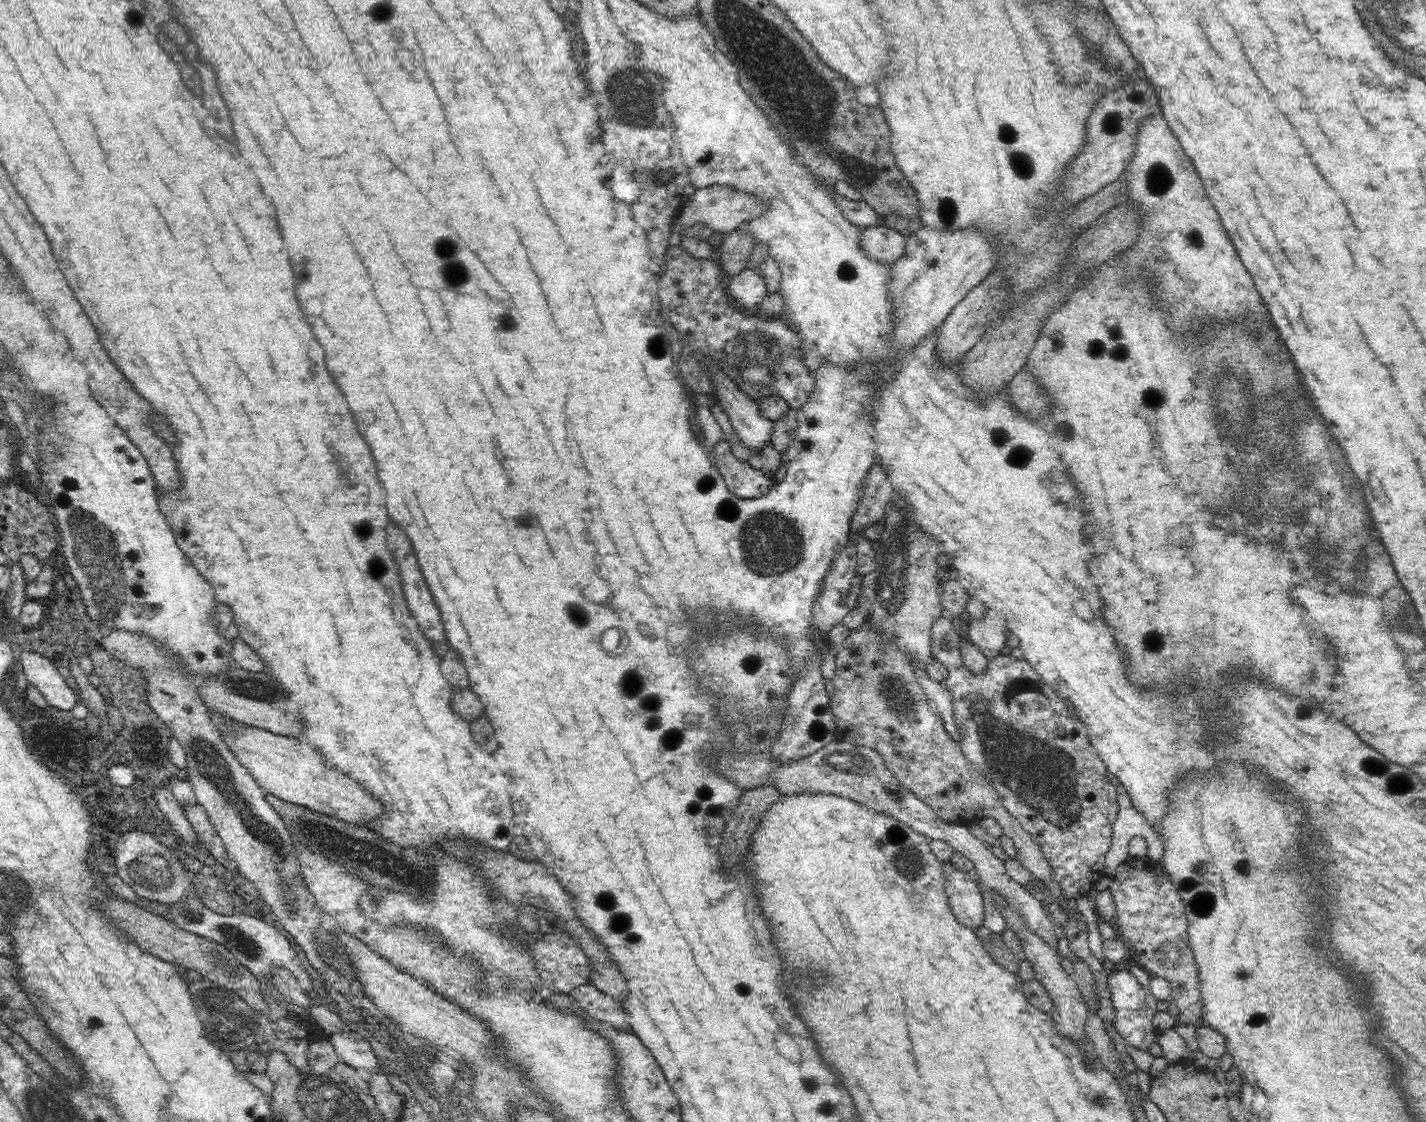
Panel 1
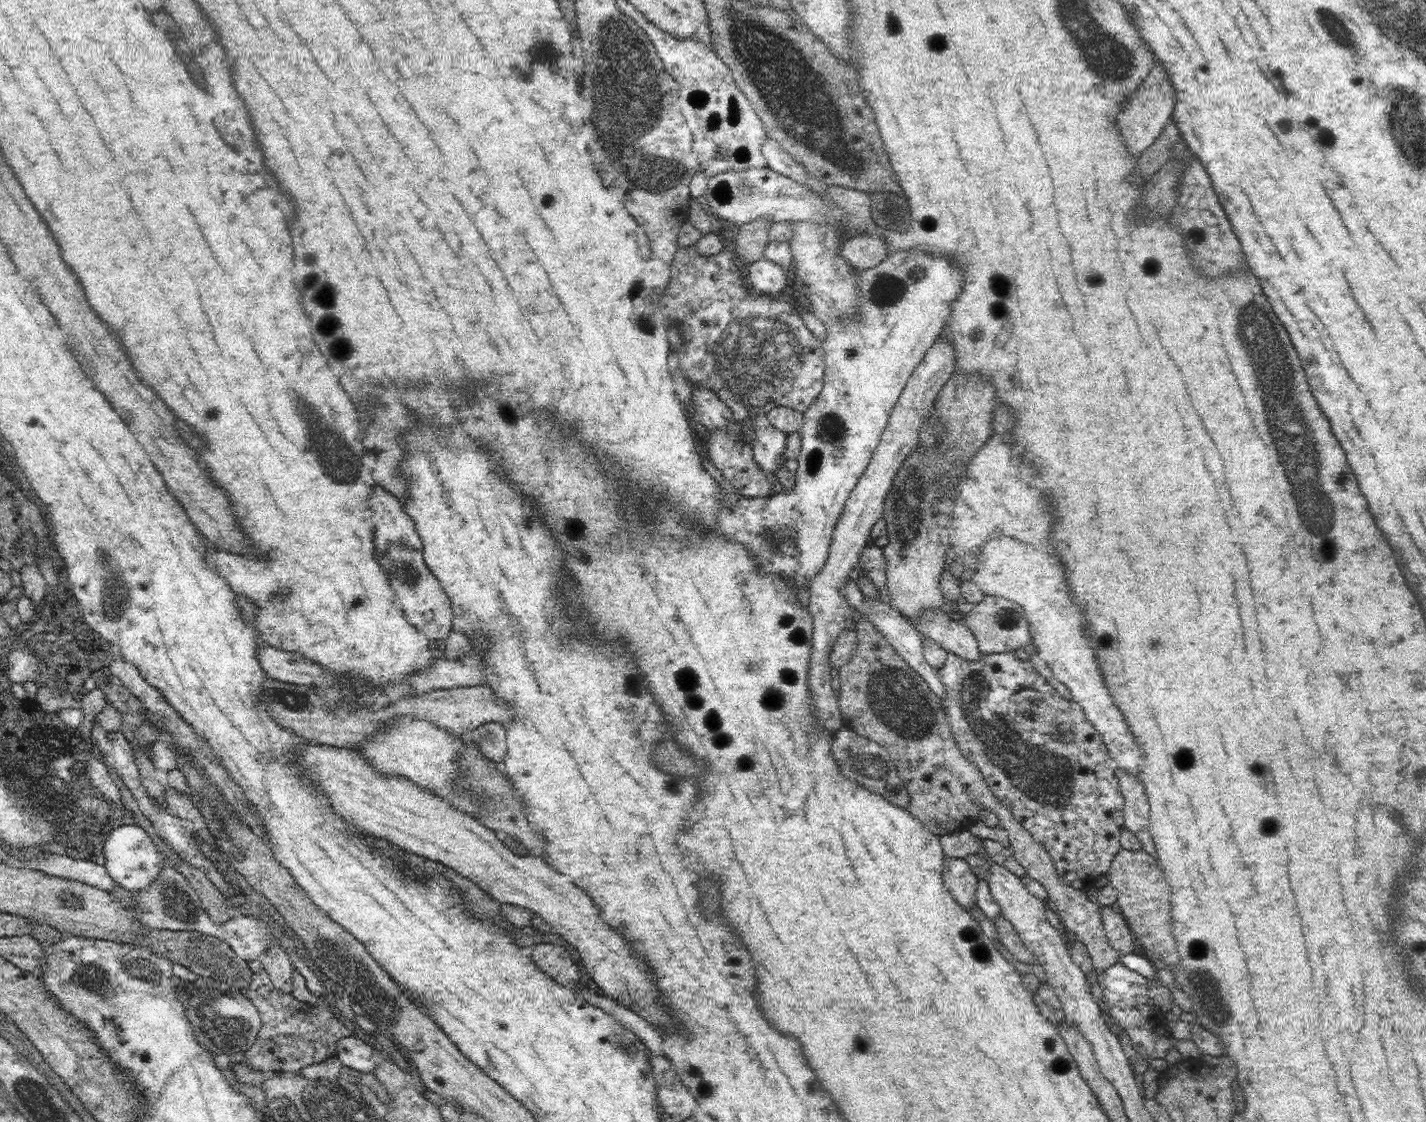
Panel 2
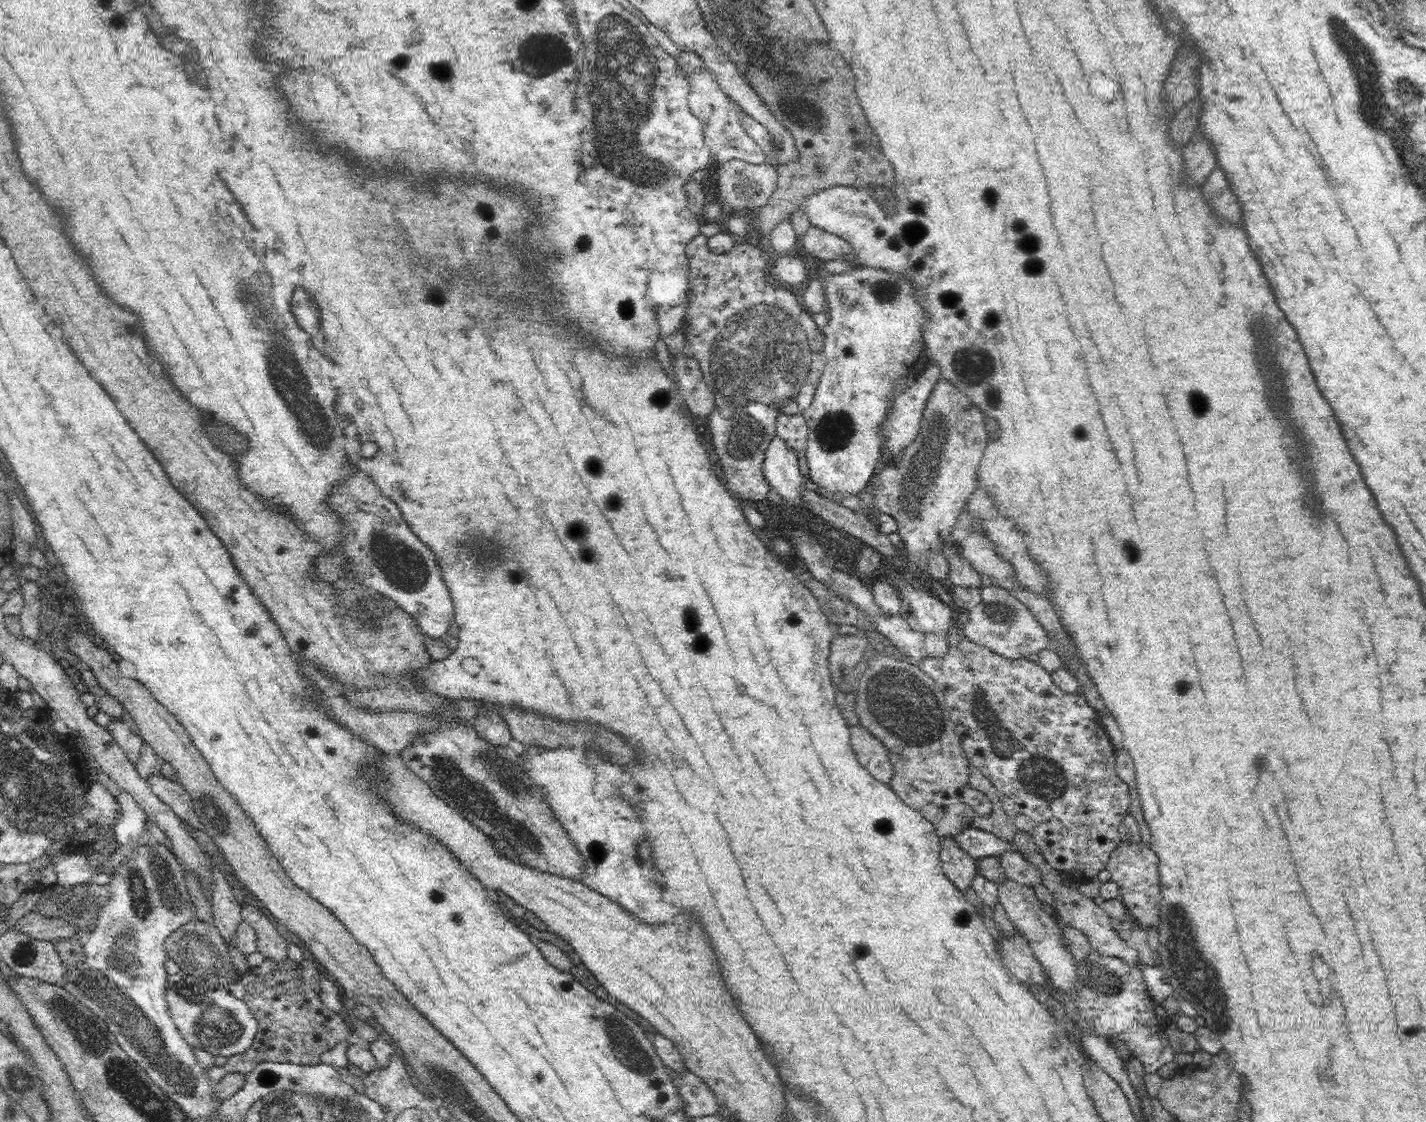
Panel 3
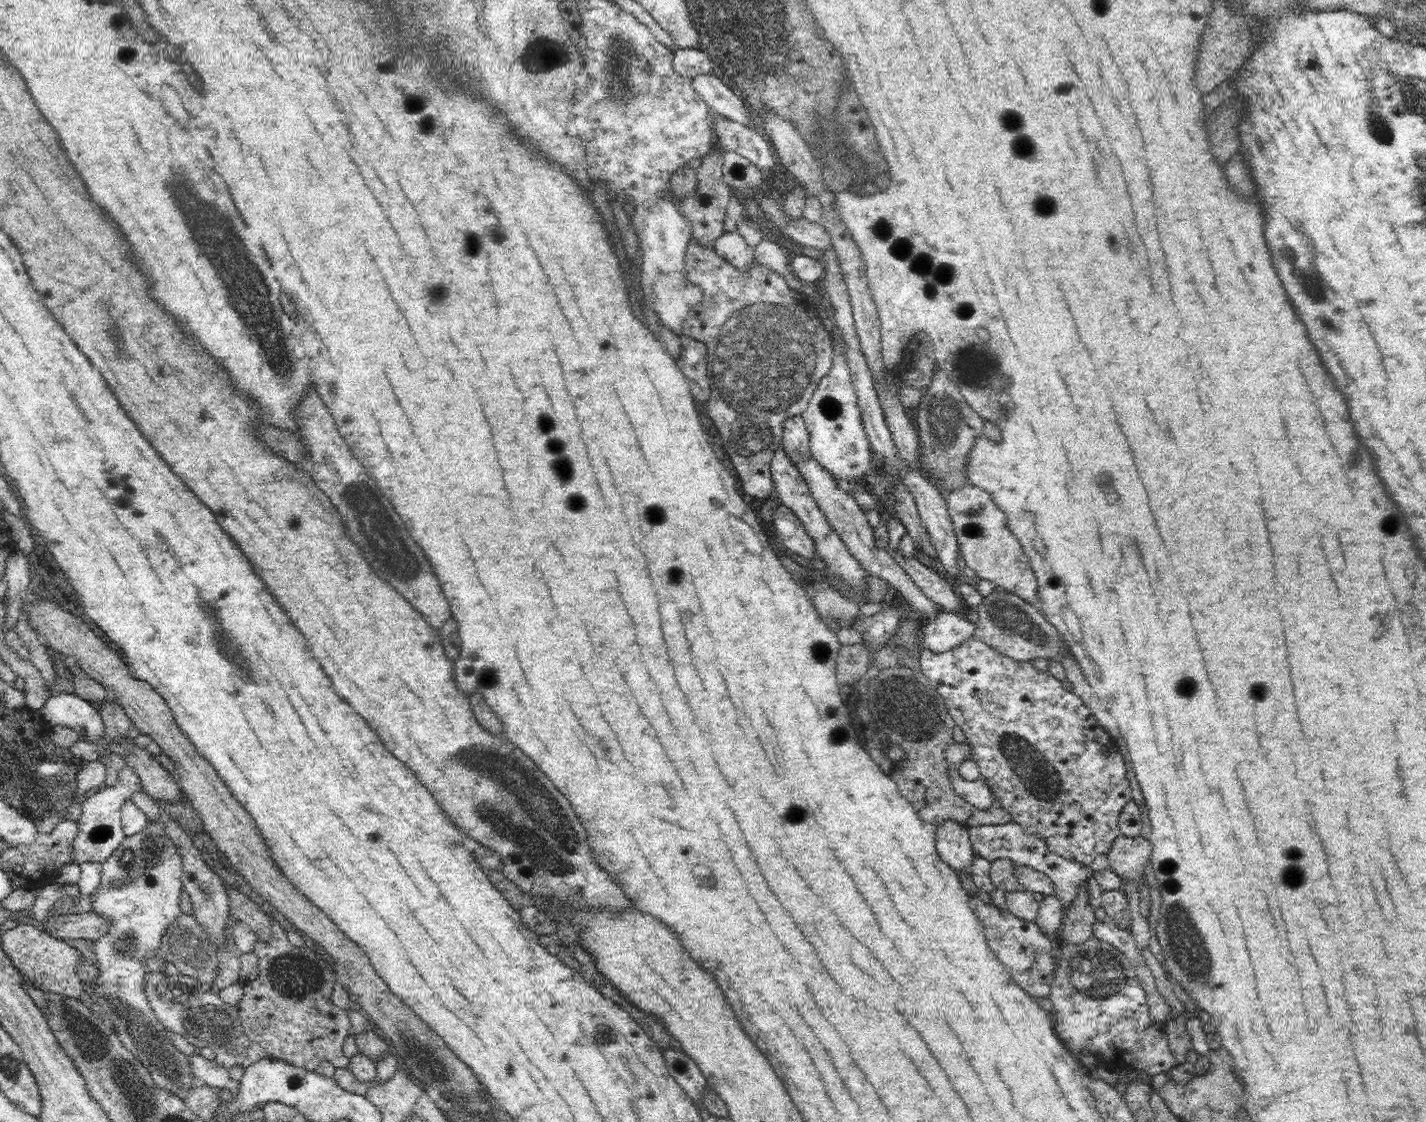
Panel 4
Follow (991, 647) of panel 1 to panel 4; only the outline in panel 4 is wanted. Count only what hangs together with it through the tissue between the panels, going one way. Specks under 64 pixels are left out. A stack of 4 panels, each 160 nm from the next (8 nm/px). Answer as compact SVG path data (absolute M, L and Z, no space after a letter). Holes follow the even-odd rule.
M993 591L984 597L982 604L973 611L975 631L973 638L981 638L988 646L1017 661L1045 658L1049 661L1062 658L1064 640L1057 628L1034 605L1006 592Z

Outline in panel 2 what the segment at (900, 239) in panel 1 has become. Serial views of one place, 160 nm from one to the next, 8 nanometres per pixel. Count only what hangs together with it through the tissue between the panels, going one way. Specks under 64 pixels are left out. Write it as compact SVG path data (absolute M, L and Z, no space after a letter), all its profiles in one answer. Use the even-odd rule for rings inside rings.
M872 233L845 237L840 244L840 255L854 266L854 269L864 270L880 264L890 254L886 241L882 241L878 233Z

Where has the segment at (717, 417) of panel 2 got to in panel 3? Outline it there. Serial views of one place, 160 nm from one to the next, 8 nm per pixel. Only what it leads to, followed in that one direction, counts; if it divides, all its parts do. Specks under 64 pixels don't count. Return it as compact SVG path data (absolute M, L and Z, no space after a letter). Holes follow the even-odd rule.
M684 355L678 359L674 359L673 356L670 358L680 400L696 416L710 416L715 409L715 396L704 381L699 362L694 357Z

